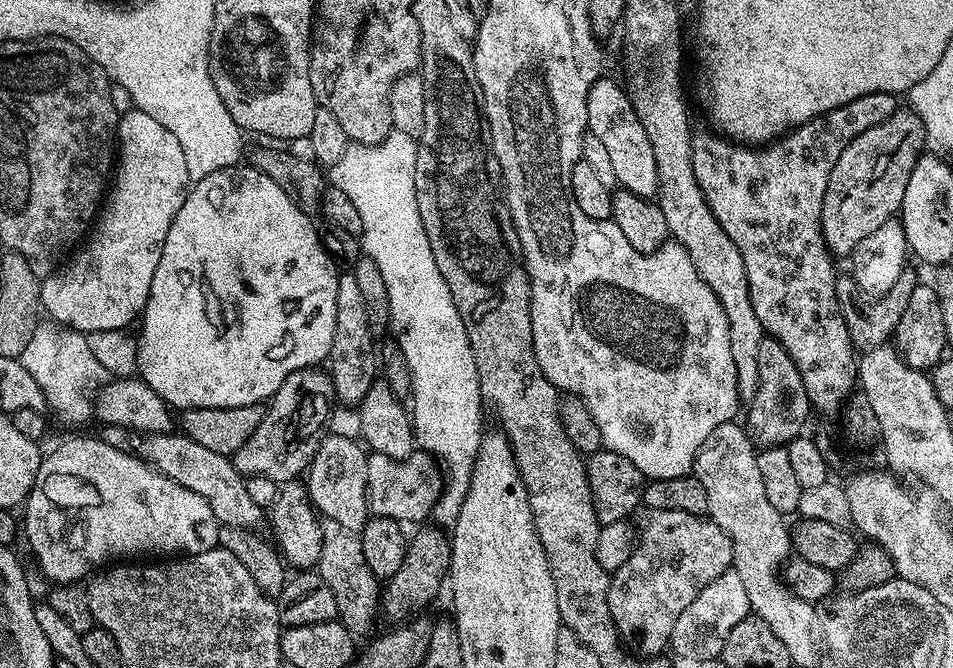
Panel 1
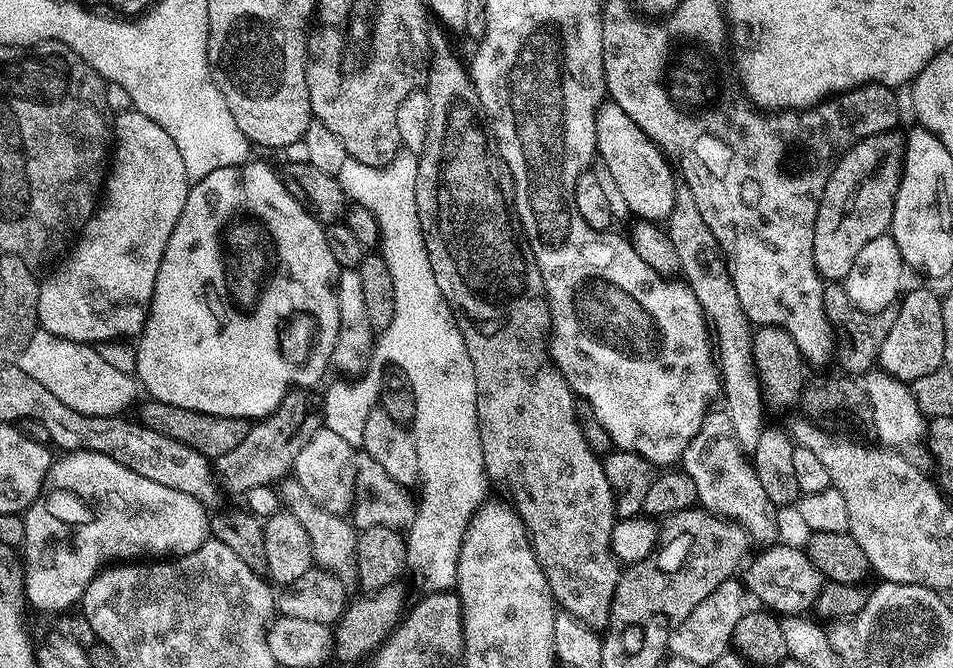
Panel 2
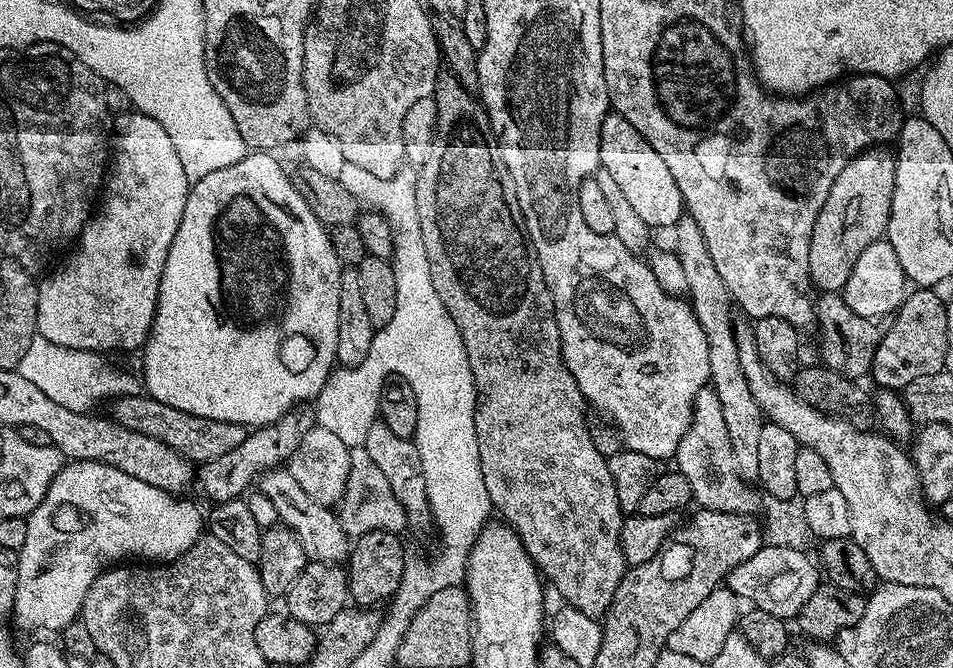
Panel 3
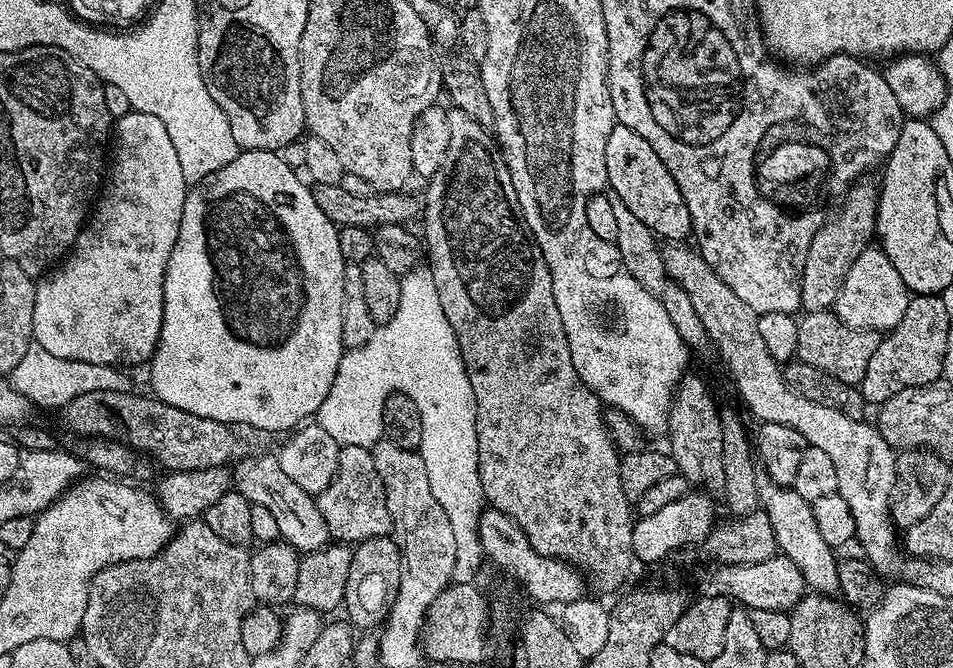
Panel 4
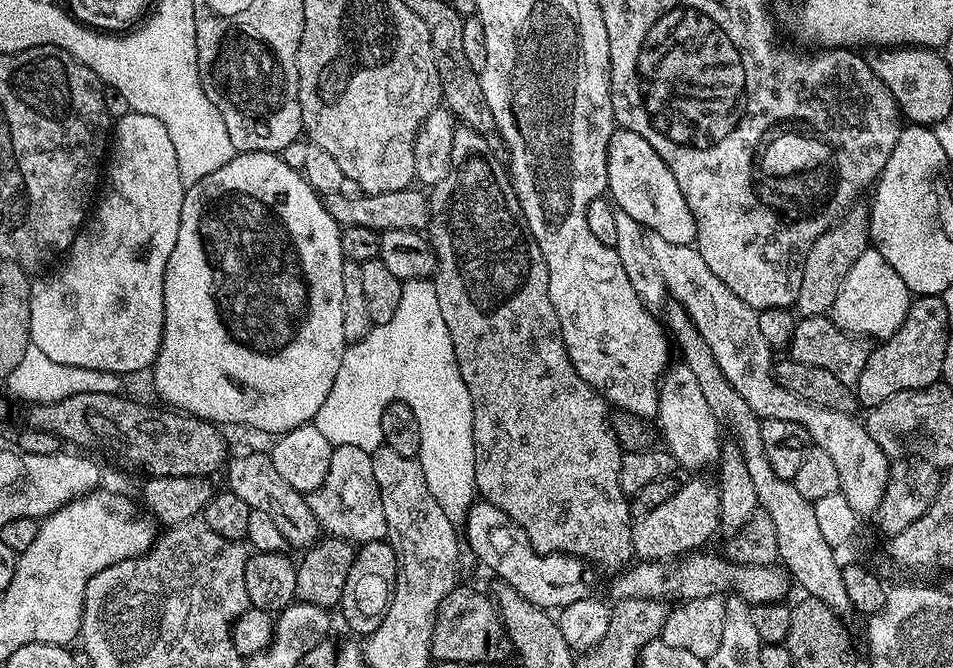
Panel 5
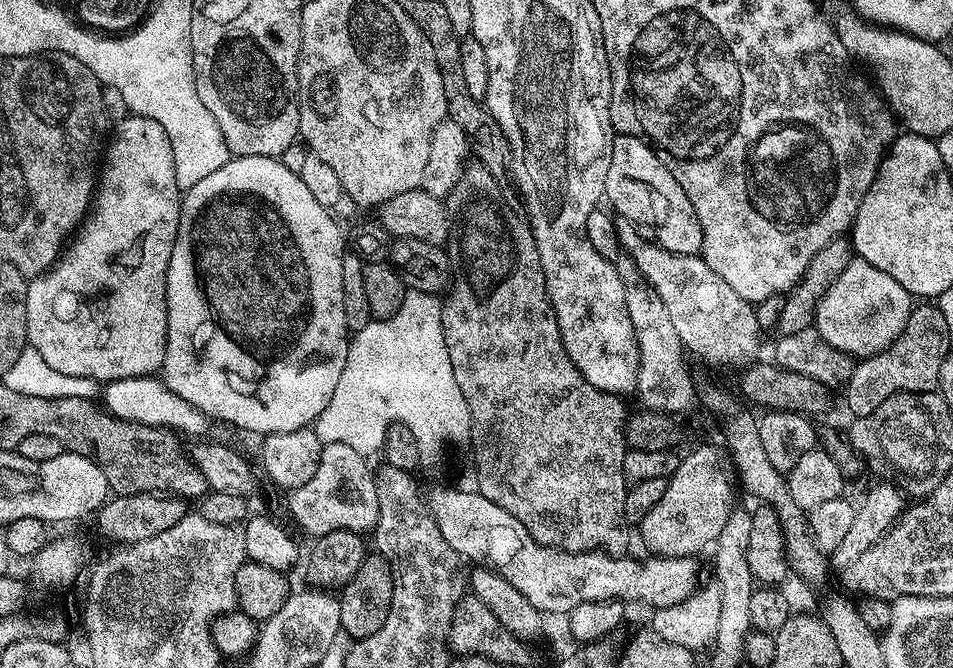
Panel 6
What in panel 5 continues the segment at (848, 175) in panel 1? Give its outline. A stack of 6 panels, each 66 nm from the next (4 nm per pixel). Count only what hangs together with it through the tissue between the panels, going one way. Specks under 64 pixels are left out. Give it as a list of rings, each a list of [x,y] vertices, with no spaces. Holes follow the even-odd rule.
[[[853,206],[810,246],[810,254],[806,254],[806,262],[802,266],[802,286],[798,290],[798,298],[794,305],[801,317],[822,316],[831,313],[834,298],[838,298],[838,289],[850,274],[850,266],[862,258],[862,254],[870,246],[868,239],[868,208]]]

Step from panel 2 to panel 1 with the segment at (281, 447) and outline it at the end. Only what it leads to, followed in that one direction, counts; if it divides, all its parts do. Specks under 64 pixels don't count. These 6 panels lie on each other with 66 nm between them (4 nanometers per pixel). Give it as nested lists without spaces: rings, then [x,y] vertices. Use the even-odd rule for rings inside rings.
[[[323,367],[303,368],[291,372],[271,397],[258,430],[236,451],[234,457],[236,469],[246,478],[259,478],[261,481],[275,482],[277,485],[287,484],[289,480],[303,477],[311,456],[320,447],[320,441],[329,427],[333,407],[332,378]]]

